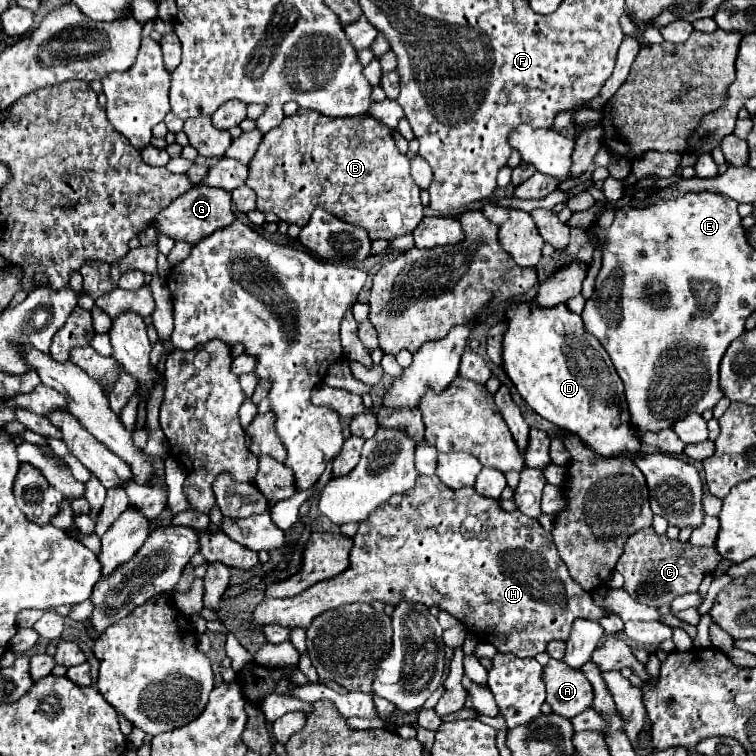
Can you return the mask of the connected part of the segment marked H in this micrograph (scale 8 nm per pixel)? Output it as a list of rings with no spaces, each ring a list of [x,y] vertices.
[[[419,476],[411,490],[391,496],[369,520],[359,524],[359,532],[353,538],[353,554],[349,556],[349,570],[345,570],[345,574],[319,582],[295,598],[265,598],[253,610],[251,624],[257,632],[271,624],[309,628],[313,618],[331,608],[353,602],[373,604],[375,600],[393,606],[401,600],[421,602],[429,608],[437,606],[465,622],[465,628],[477,640],[491,642],[499,652],[511,652],[519,658],[545,652],[551,640],[567,640],[577,618],[599,622],[605,616],[605,610],[593,602],[591,594],[573,582],[553,546],[551,534],[535,518],[521,512],[505,512],[499,500],[479,496],[475,488],[451,490],[437,476]]]

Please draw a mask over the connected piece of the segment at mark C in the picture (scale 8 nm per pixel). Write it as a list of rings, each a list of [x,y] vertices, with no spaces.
[[[645,528],[633,534],[627,544],[625,552],[621,554],[615,570],[623,574],[625,584],[623,588],[629,592],[633,600],[645,606],[669,606],[677,596],[687,592],[695,592],[703,580],[705,572],[713,572],[721,554],[715,548],[695,548],[689,542],[681,544],[679,540],[669,540],[667,536],[657,536],[653,528]]]

